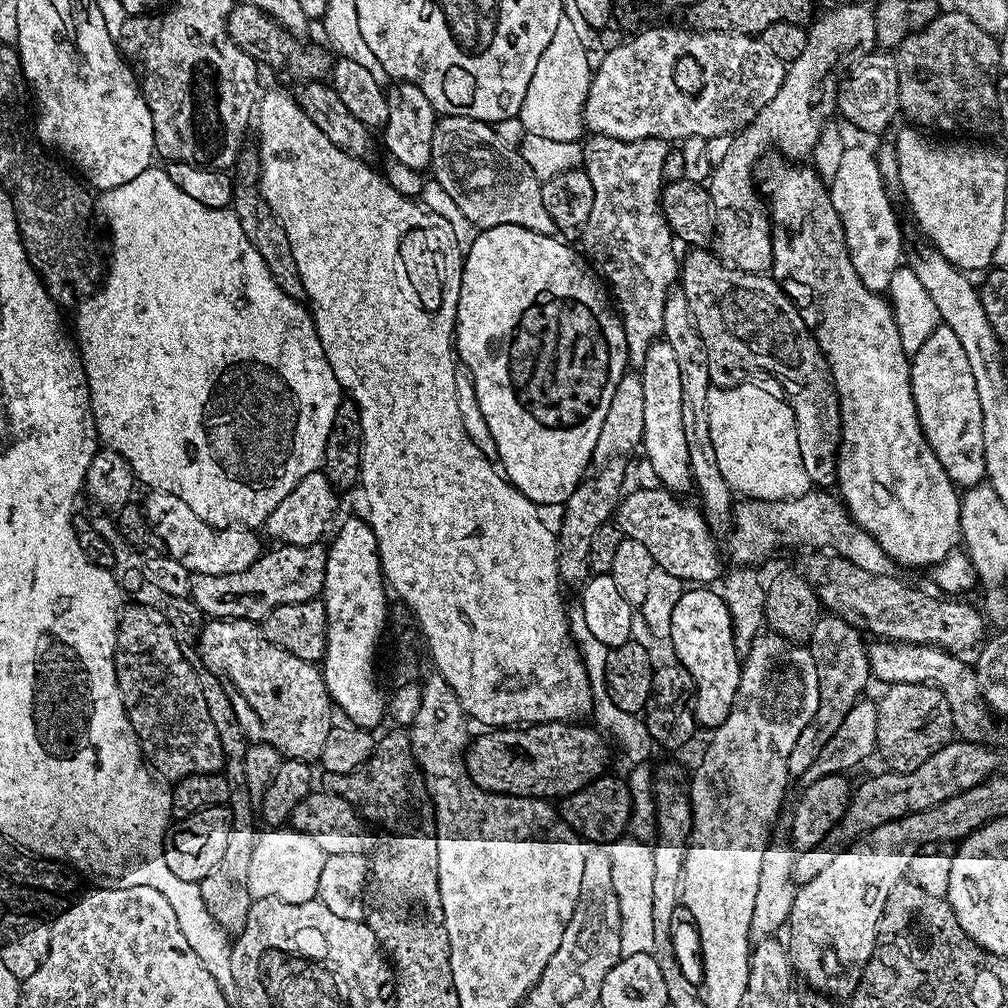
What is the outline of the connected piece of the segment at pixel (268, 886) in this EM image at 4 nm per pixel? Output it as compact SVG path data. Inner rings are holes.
M276 826L271 830L264 831L261 831L256 837L254 854L250 854L250 874L246 877L248 893L251 894L253 900L274 898L282 902L301 904L307 900L317 899L326 859L322 846L318 846L318 842L314 842L314 838L310 838L310 834L298 832L291 826Z

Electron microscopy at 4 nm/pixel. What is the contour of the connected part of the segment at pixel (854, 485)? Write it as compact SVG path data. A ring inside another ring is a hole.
M781 161L770 162L764 168L765 174L768 175L768 188L772 191L772 204L770 200L772 267L770 275L795 304L800 312L800 317L806 322L806 326L812 329L818 346L823 350L825 358L828 359L828 365L836 383L836 393L840 399L840 450L836 457L836 484L838 489L840 488L839 499L844 501L844 507L854 518L854 522L858 522L858 526L862 526L862 530L866 530L866 534L870 534L874 538L874 542L878 542L878 546L882 546L882 550L886 550L893 565L900 567L901 564L904 568L935 569L936 565L941 564L951 552L957 551L958 545L961 543L961 493L958 491L957 485L953 484L946 474L942 462L938 462L934 450L928 445L920 429L918 414L914 406L914 394L910 386L910 356L903 350L902 338L899 337L898 326L892 315L892 306L881 293L871 292L866 290L866 286L862 286L862 282L848 257L846 242L842 234L842 222L838 218L838 210L834 210L834 202L830 202L829 185L826 183L825 177L817 174L815 168L805 166L803 163Z

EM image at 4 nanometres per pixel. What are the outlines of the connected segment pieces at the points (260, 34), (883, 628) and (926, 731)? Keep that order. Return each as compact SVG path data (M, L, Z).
M247 2L233 3L228 15L228 33L230 38L242 51L250 54L258 62L264 60L274 67L280 68L288 64L290 71L296 75L297 81L324 80L332 71L334 56L323 43L303 44L303 39L297 38L293 33L285 32L271 16L266 15L256 6L250 6Z
M812 550L807 555L808 557L804 560L804 568L802 567L802 575L816 591L821 605L829 613L844 617L849 622L861 620L881 641L928 644L953 654L968 654L964 652L970 651L972 647L975 649L985 639L986 616L977 605L976 609L972 604L963 604L960 601L963 599L960 598L935 600L934 597L927 596L926 593L919 592L918 589L911 588L908 584L903 584L896 574L870 574L870 570L862 570L862 566L854 566L849 560L844 560L841 556L829 554L824 550Z
M893 684L876 704L876 752L894 772L909 772L921 766L932 754L942 750L954 736L952 711L946 698L937 688L923 684Z

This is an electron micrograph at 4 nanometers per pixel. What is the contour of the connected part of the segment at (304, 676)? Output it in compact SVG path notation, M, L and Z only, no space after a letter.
M209 619L201 627L197 637L197 653L201 665L210 670L226 690L235 717L251 743L270 745L285 759L307 764L319 761L323 743L334 727L334 706L326 690L323 671L315 663L295 658L288 651L271 643L255 621L246 619Z

